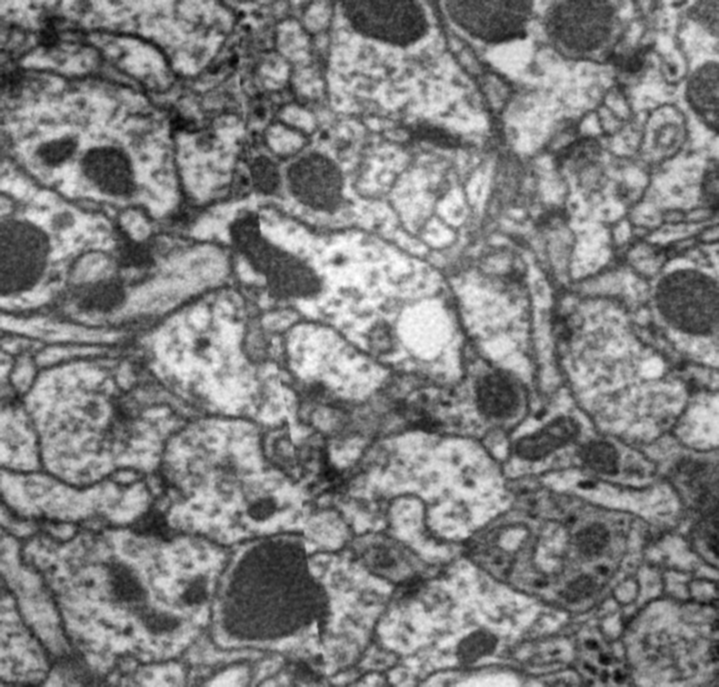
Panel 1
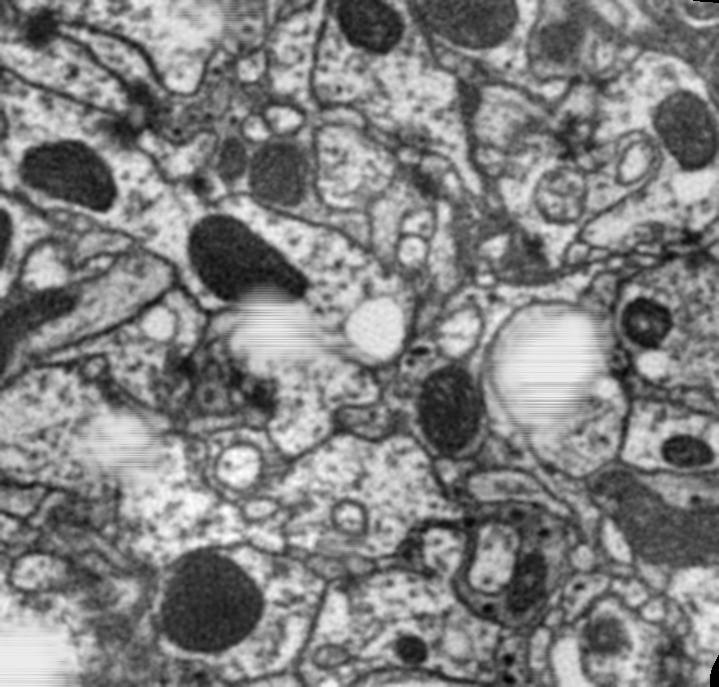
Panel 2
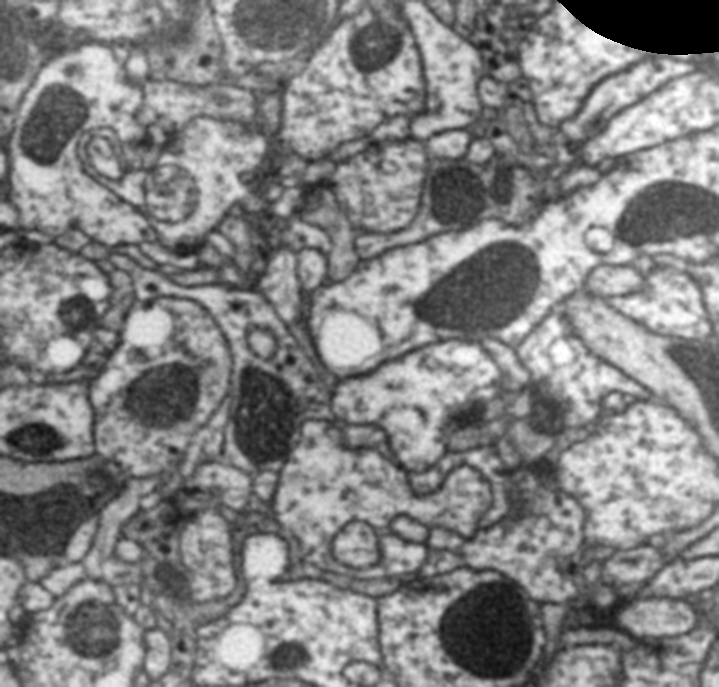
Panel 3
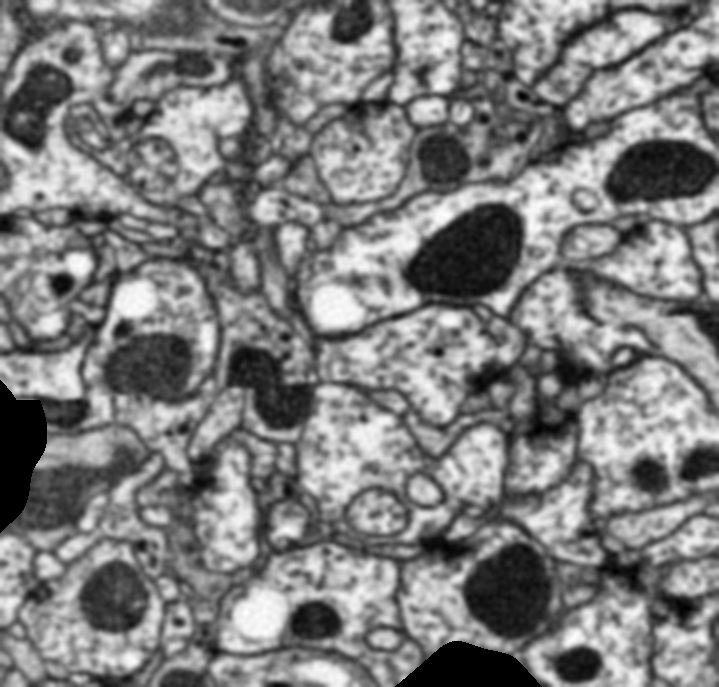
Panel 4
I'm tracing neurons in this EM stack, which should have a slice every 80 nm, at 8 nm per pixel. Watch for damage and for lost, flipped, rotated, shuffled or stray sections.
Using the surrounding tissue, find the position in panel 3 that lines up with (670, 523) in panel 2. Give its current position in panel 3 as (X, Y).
(35, 512)

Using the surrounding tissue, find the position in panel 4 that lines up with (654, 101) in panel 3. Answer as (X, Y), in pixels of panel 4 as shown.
(635, 60)

